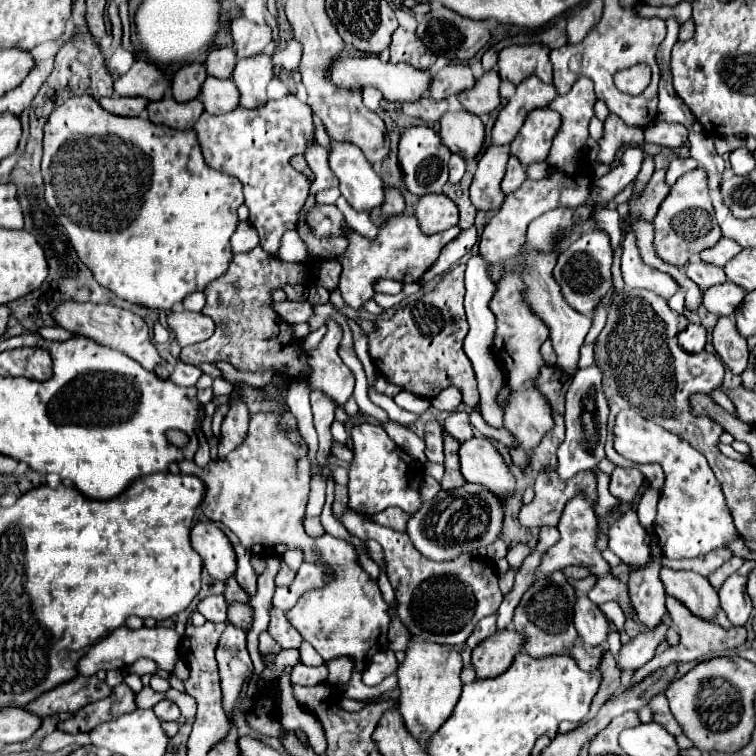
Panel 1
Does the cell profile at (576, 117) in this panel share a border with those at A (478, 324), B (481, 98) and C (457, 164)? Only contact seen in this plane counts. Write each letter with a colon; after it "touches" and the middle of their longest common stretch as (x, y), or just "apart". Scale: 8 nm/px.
A: touches (487, 269)
B: apart
C: apart

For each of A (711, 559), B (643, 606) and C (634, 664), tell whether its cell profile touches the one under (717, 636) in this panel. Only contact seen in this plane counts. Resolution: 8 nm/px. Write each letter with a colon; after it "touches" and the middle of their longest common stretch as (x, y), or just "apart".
A: apart
B: touches (665, 605)
C: touches (647, 662)

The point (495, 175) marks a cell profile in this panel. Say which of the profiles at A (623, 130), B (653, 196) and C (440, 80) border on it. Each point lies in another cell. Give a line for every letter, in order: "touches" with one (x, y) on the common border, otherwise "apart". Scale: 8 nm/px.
A: apart
B: apart
C: apart

